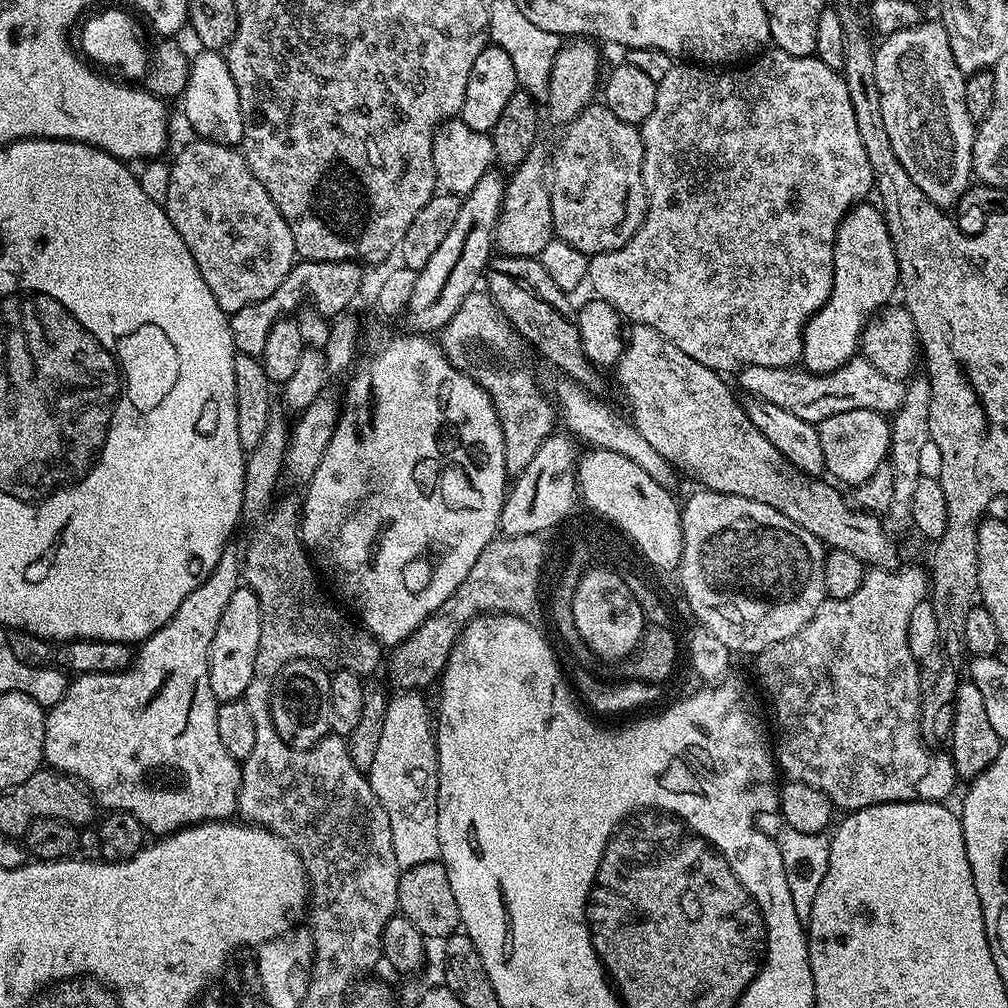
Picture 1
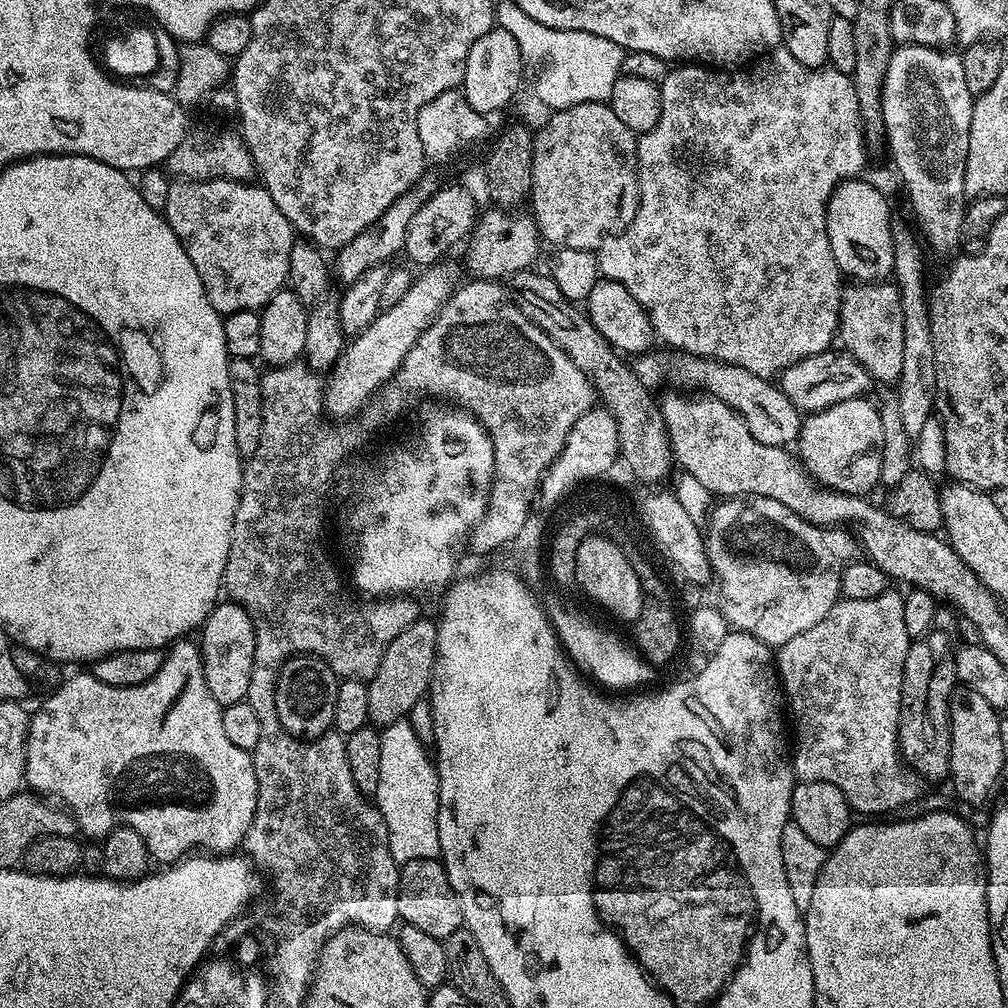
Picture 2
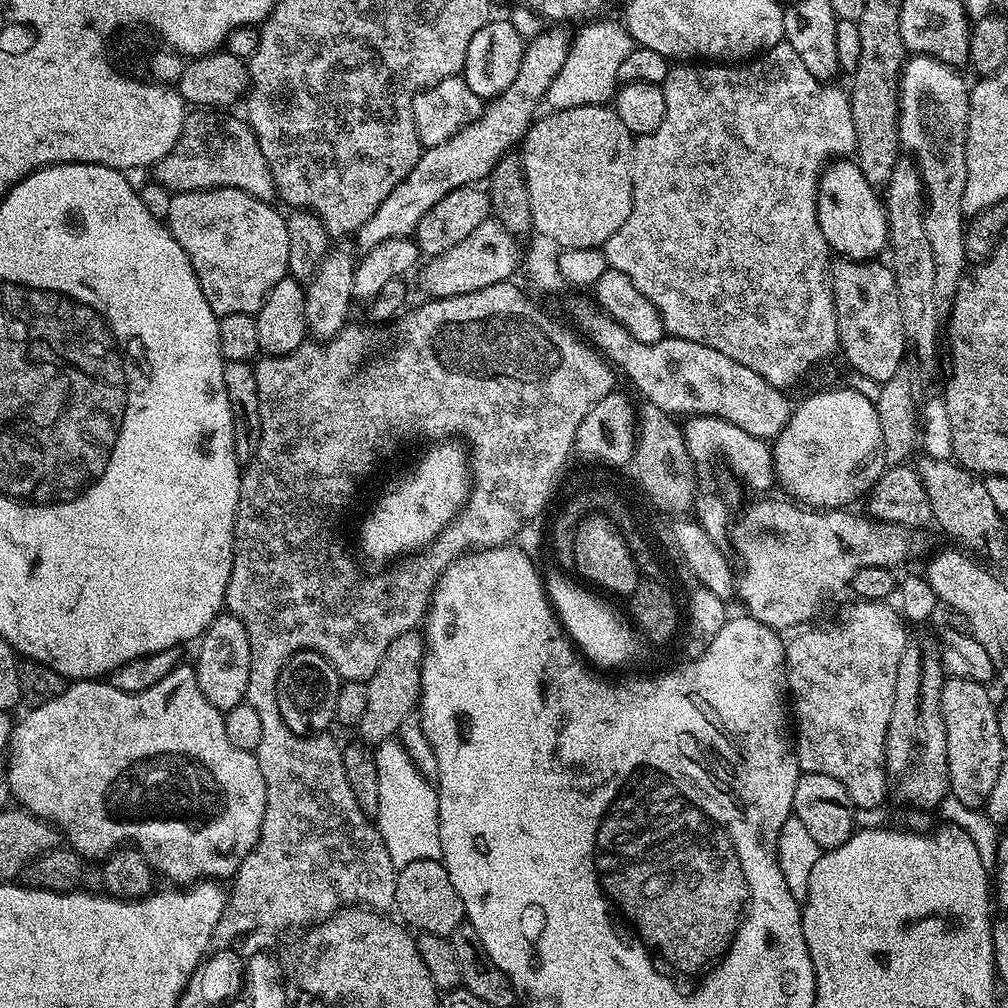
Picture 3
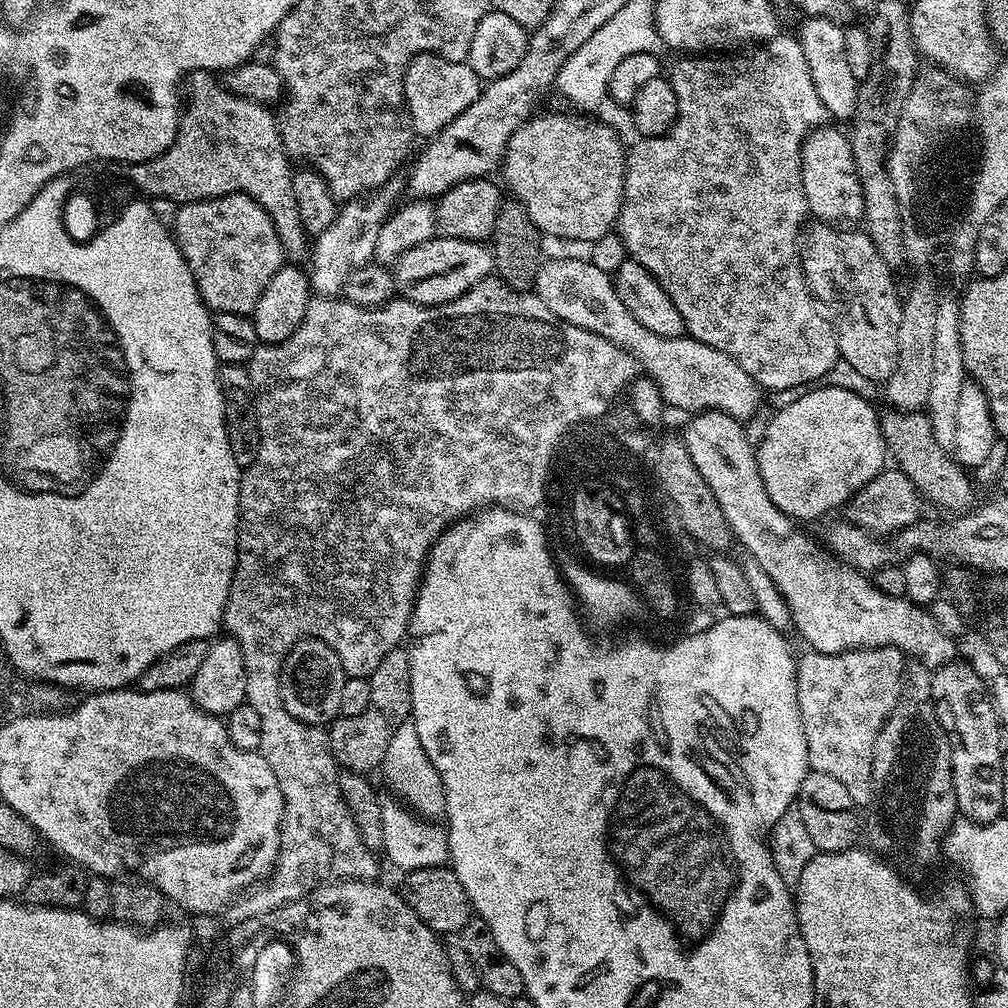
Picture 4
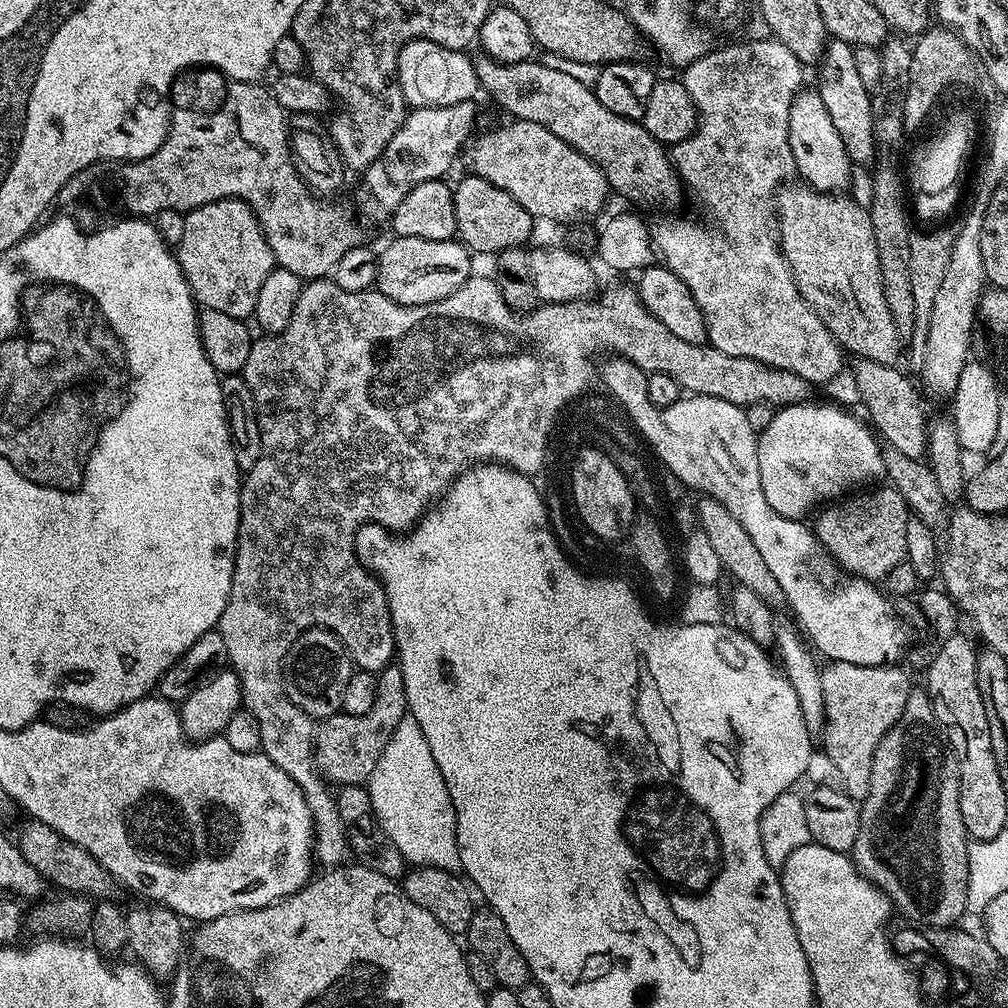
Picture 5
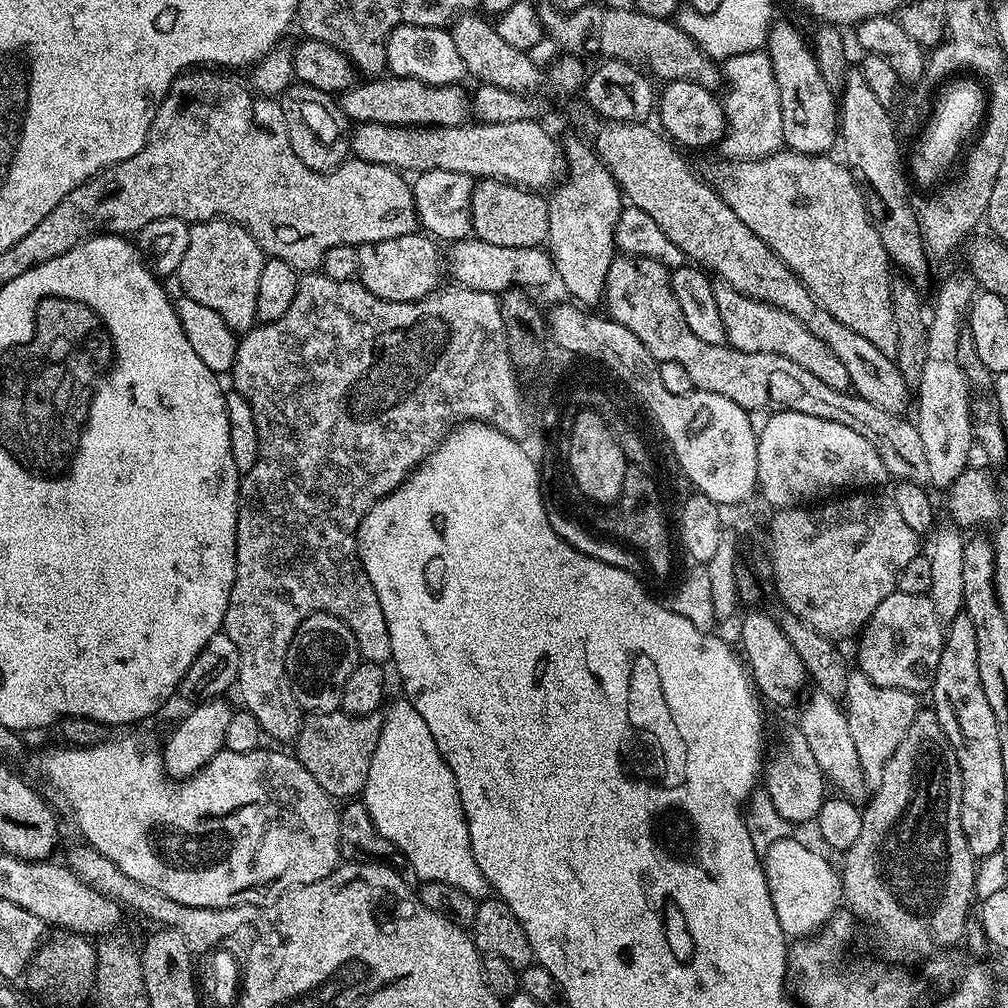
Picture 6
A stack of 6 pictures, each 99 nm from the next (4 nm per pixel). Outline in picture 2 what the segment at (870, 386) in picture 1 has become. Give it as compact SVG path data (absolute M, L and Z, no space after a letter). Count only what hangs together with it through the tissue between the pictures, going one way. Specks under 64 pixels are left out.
M829 350L802 358L802 362L794 362L794 366L779 373L778 383L795 408L800 409L801 413L811 414L826 410L838 402L861 399L867 393L864 391L873 387L874 381L872 375L849 352Z

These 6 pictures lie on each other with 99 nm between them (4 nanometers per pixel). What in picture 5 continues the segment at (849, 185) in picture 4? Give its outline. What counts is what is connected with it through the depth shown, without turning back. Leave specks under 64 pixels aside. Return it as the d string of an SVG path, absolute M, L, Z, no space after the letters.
M802 90L790 106L790 150L794 154L796 172L799 179L817 192L839 193L848 184L854 165L848 157L846 146L842 146L842 138L838 130L834 130L834 121L822 103L819 91Z

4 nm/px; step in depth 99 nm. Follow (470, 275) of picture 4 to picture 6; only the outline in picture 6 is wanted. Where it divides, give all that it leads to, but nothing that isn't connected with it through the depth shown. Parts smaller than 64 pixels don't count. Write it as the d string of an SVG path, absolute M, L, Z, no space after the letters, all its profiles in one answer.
M413 234L402 238L390 238L373 244L361 244L356 248L358 254L358 282L367 292L390 302L410 302L420 300L441 287L440 268L442 272L442 252L439 252L437 241L424 234Z

